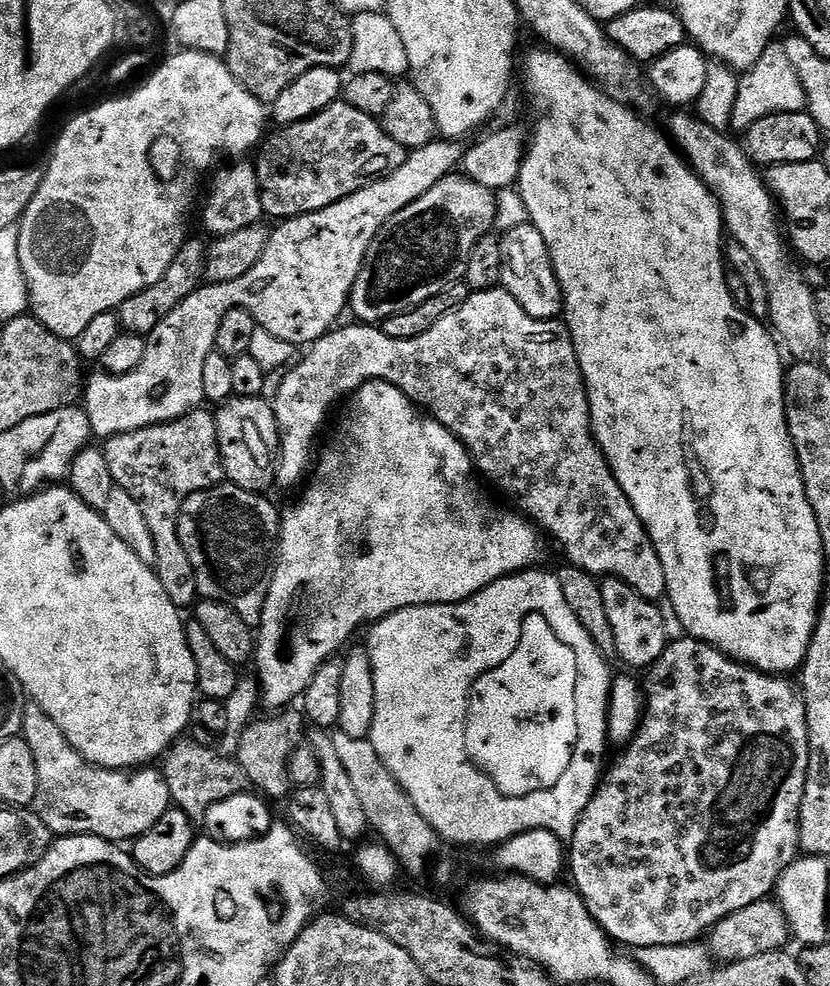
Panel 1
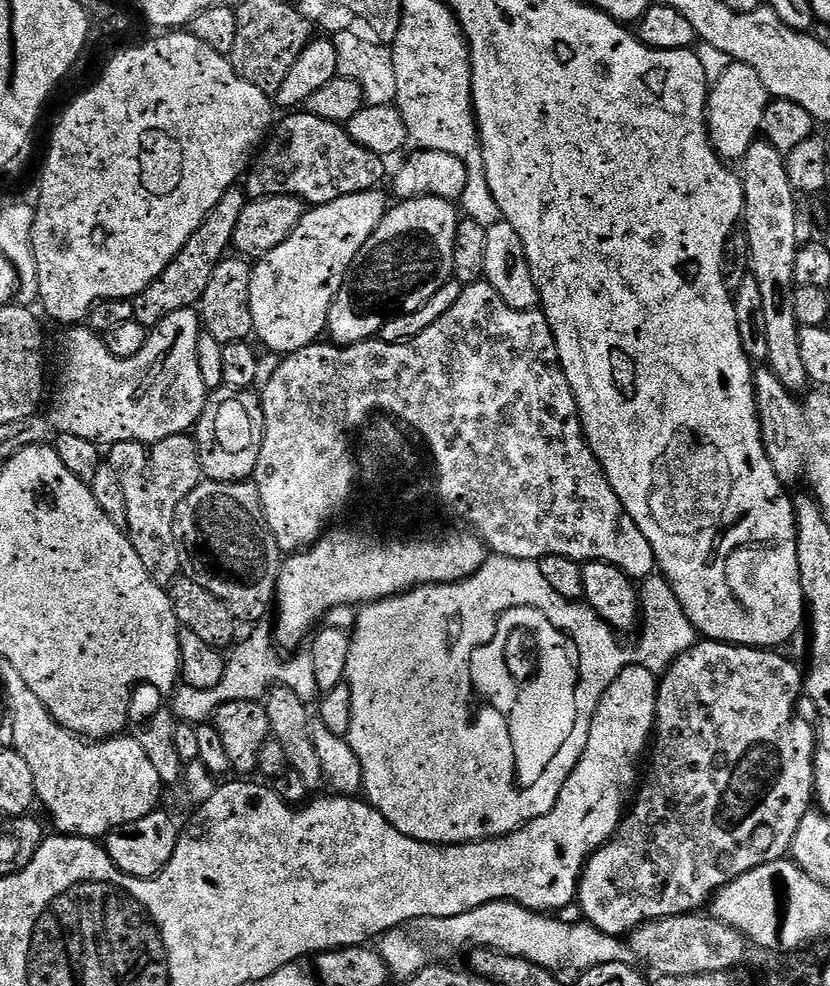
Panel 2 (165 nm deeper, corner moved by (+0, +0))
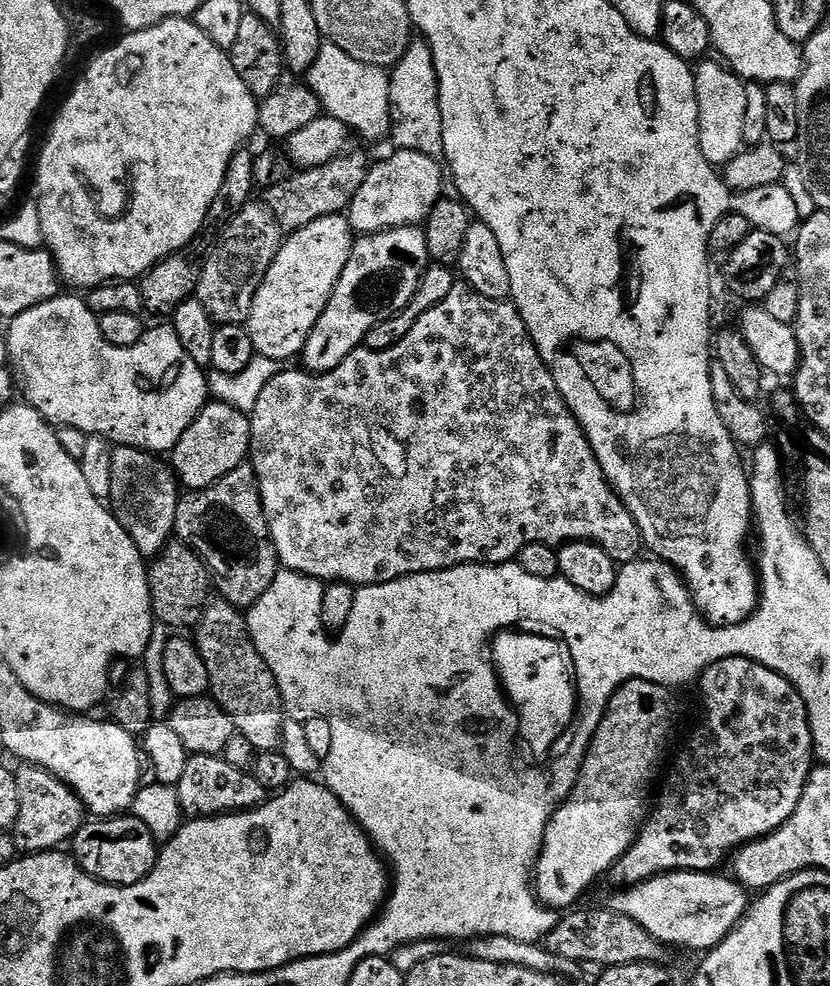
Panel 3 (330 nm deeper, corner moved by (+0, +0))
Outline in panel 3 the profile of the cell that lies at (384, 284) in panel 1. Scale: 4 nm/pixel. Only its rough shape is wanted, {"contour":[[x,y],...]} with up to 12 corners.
{"contour":[[423,227],[353,243],[306,342],[303,367],[337,368],[406,310],[429,267]]}

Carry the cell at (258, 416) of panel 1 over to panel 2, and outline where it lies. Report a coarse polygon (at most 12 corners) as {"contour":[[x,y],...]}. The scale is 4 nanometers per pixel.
{"contour":[[252,390],[207,397],[194,439],[207,479],[247,481],[262,454]]}

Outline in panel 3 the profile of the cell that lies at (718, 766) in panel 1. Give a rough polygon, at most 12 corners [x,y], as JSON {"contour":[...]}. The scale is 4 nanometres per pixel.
{"contour":[[750,658],[700,674],[704,717],[616,886],[710,872],[794,814],[802,694]]}

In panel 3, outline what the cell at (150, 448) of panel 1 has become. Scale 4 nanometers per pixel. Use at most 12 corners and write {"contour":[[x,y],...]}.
{"contour":[[116,446],[111,511],[138,554],[173,539],[182,485],[155,452]]}

